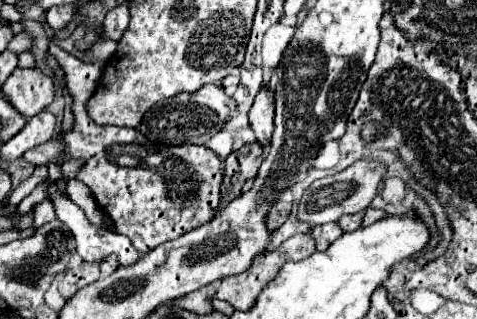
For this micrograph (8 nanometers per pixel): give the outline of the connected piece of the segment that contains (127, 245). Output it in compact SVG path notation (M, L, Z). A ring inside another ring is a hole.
M49 177L43 179L43 185L47 185L47 197L45 197L45 199L49 199L49 201L53 203L53 209L55 209L55 213L57 213L57 219L59 219L61 223L65 223L65 225L69 227L69 231L73 233L75 243L77 243L77 253L79 253L85 261L103 261L103 259L105 259L107 255L111 255L111 253L119 255L119 265L131 265L131 263L135 263L135 261L139 259L137 249L131 245L131 241L129 241L125 235L119 235L119 233L113 233L113 231L107 231L107 229L101 229L101 227L93 225L93 223L87 219L85 211L83 211L79 205L75 205L67 195L63 195L63 191L57 187L57 183L51 183Z

